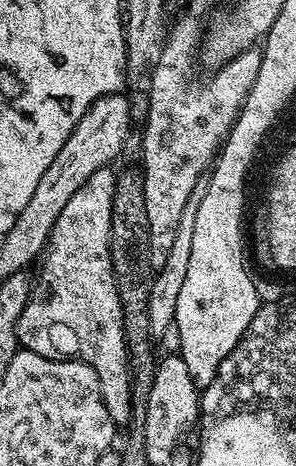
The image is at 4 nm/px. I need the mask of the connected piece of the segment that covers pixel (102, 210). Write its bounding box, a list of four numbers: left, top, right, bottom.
[18,166,132,427]

